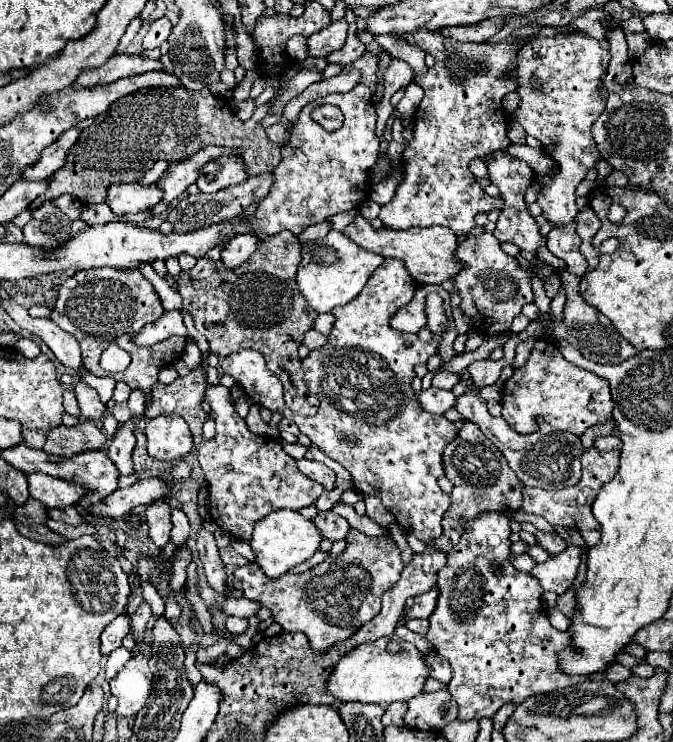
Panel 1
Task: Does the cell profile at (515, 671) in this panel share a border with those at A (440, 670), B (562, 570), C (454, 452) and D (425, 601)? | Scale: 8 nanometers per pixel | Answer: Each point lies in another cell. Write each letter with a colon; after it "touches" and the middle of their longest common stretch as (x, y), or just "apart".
A: touches (448, 663)
B: touches (538, 581)
C: touches (472, 518)
D: touches (436, 601)

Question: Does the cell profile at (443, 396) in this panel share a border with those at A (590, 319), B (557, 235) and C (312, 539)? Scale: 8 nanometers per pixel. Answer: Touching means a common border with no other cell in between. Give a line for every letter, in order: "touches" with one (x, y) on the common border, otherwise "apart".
A: apart
B: apart
C: apart

